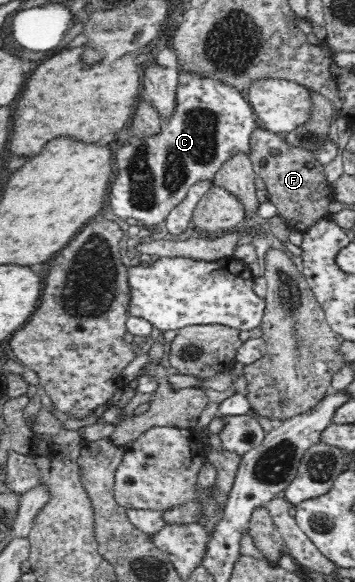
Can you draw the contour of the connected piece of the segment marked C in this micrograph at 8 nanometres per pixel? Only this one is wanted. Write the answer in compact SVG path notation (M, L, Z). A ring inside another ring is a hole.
M178 67L176 107L160 131L144 135L114 153L114 181L108 185L108 203L119 218L132 217L146 226L162 223L184 201L188 189L202 179L212 179L220 165L237 152L250 152L250 133L260 127L244 95L231 85Z

